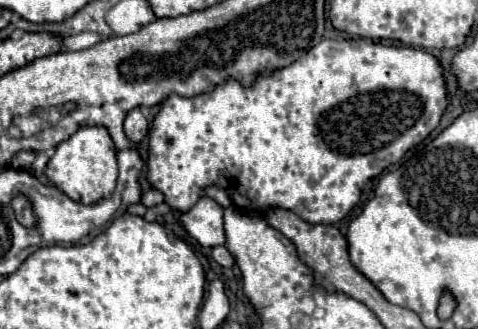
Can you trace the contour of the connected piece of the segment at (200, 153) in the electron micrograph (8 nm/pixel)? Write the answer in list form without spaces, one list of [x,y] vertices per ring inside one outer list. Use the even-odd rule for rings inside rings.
[[[323,39],[317,43],[307,55],[303,55],[299,61],[293,65],[275,71],[269,77],[259,77],[255,87],[241,87],[237,81],[225,81],[223,85],[215,87],[211,93],[203,93],[197,97],[179,97],[179,95],[169,95],[167,101],[161,105],[161,111],[153,119],[151,135],[149,135],[149,161],[147,161],[147,179],[149,183],[159,189],[165,195],[165,203],[177,211],[189,211],[199,197],[203,197],[203,187],[205,185],[219,185],[223,187],[233,205],[243,211],[265,211],[269,207],[283,207],[289,211],[295,211],[301,219],[309,223],[337,223],[341,221],[359,201],[361,197],[361,187],[373,177],[381,175],[389,165],[397,163],[411,147],[421,143],[441,121],[441,115],[447,109],[447,89],[445,89],[445,79],[443,79],[443,67],[433,57],[431,53],[423,49],[413,49],[413,47],[396,47],[375,43],[368,39]]]

